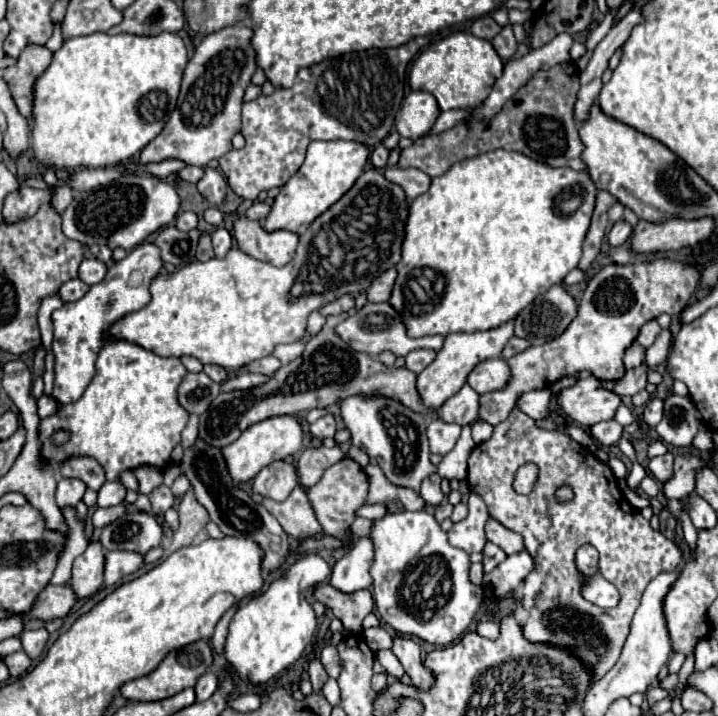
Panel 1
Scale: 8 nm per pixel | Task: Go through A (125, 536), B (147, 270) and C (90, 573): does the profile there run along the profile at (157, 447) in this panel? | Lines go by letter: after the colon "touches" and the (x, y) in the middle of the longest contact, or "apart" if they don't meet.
A: apart
B: touches (90, 380)
C: apart

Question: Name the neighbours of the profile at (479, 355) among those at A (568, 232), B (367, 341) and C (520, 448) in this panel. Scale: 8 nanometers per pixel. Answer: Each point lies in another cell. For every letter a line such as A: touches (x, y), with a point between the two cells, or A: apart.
A: touches (480, 330)
B: touches (442, 344)
C: apart

